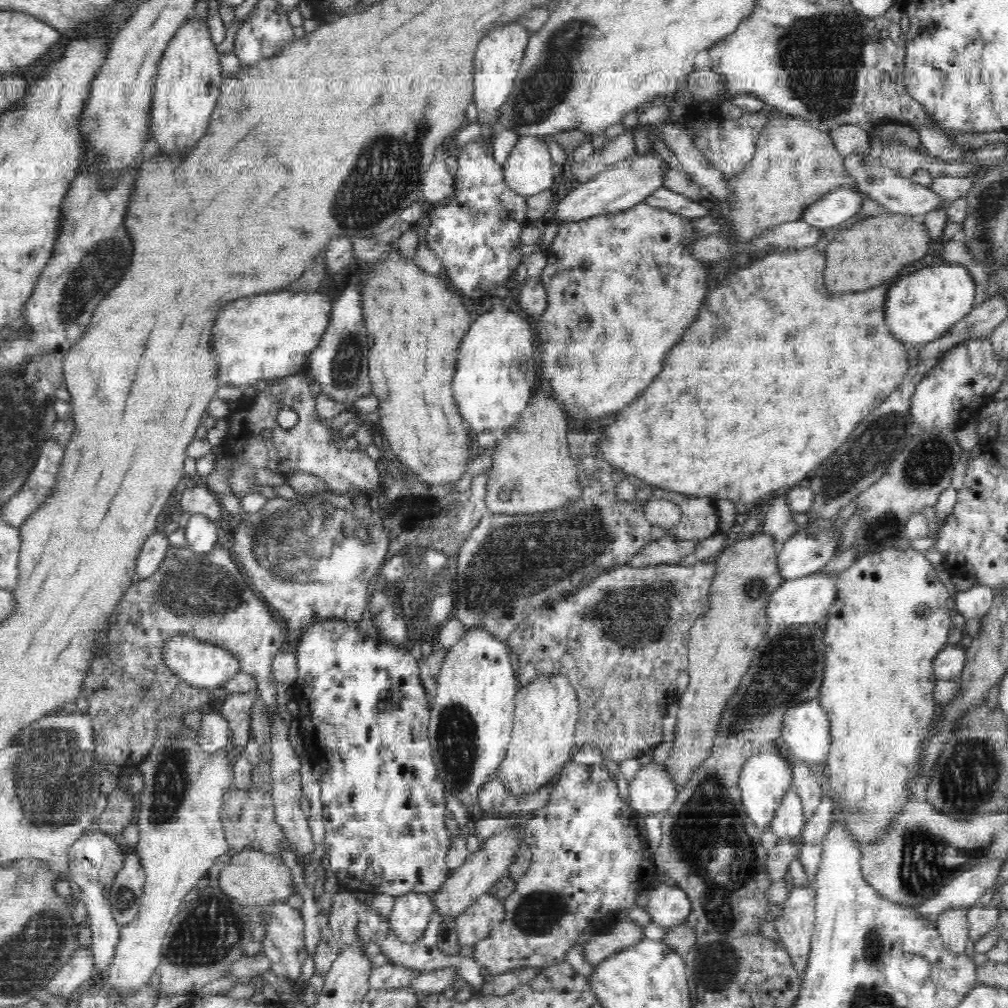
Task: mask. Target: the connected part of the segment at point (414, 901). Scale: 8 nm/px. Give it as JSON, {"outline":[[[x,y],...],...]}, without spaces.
{"outline":[[[408,893],[396,897],[396,903],[387,926],[392,938],[403,945],[418,944],[431,926],[433,896],[422,893]]]}

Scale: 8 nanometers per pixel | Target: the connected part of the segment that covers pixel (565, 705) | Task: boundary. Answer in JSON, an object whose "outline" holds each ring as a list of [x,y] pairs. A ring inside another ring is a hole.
{"outline":[[[540,677],[520,687],[515,698],[510,742],[495,773],[502,789],[510,795],[522,797],[536,793],[556,780],[577,749],[578,708],[574,689],[564,677]]]}

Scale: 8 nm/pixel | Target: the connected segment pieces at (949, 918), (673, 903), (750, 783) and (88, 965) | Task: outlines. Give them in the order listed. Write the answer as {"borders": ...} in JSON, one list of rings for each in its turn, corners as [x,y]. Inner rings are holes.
{"borders":[[[[965,910],[946,912],[940,916],[936,925],[945,950],[954,956],[960,956],[964,953],[969,940],[964,912]]],[[[658,885],[647,896],[645,911],[652,924],[663,929],[682,925],[691,912],[688,895],[678,886]]],[[[775,743],[757,749],[743,764],[739,773],[739,789],[743,810],[761,833],[771,828],[784,792],[792,780],[791,764],[775,749]]],[[[76,946],[68,958],[68,963],[56,972],[46,986],[57,1001],[73,998],[78,986],[88,983],[96,970],[96,958],[91,946]]]]}

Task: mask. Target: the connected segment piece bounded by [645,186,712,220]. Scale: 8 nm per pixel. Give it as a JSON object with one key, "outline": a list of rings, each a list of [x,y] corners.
{"outline":[[[664,186],[646,198],[645,203],[652,209],[662,210],[686,220],[697,220],[706,214],[712,214],[709,208]]]}

